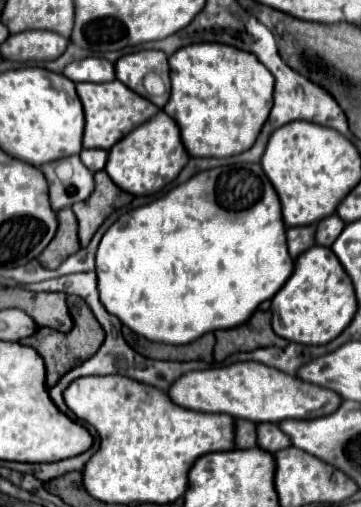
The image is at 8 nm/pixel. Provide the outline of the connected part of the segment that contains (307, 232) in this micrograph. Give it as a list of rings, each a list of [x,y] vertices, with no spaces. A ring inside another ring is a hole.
[[[306,225],[306,227],[290,227],[288,229],[288,251],[290,257],[296,259],[300,253],[304,253],[306,249],[310,249],[316,241],[314,241],[314,231],[316,225]]]

